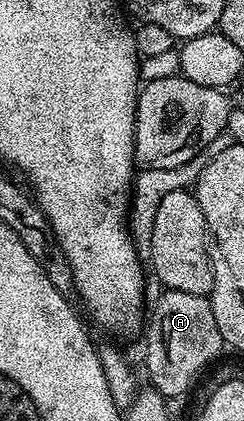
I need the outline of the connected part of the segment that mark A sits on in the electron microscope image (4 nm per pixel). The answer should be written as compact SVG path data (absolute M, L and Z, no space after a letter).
M168 289L160 292L159 298L150 306L149 320L147 325L147 377L149 380L150 388L155 389L164 399L172 399L171 397L179 397L191 384L195 381L195 376L218 355L222 349L225 349L225 342L221 334L219 334L219 328L217 327L217 319L213 319L213 311L211 310L211 303L207 297L201 295L185 295L185 291L173 291Z

